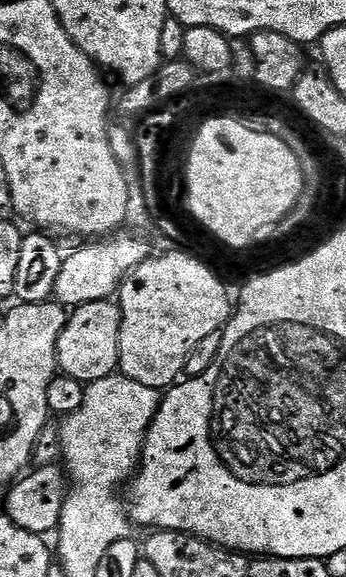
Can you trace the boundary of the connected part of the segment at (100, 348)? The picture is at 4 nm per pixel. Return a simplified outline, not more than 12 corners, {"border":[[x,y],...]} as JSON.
{"border":[[122,308],[69,312],[61,374],[92,384],[119,370]]}

